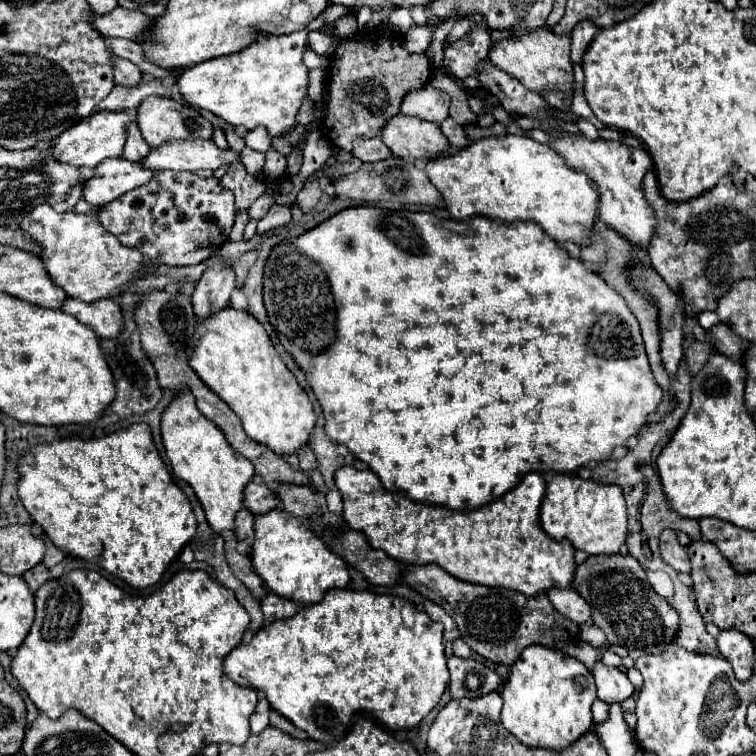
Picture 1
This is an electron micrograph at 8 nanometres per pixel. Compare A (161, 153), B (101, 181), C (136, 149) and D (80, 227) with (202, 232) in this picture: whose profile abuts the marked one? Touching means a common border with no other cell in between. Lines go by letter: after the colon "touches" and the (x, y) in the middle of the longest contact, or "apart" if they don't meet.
A: touches (175, 170)
B: touches (128, 191)
C: apart
D: touches (118, 238)

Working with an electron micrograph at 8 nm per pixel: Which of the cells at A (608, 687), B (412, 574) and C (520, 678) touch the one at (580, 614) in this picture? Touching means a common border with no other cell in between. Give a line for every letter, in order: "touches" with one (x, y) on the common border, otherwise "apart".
A: apart
B: touches (559, 611)
C: apart

